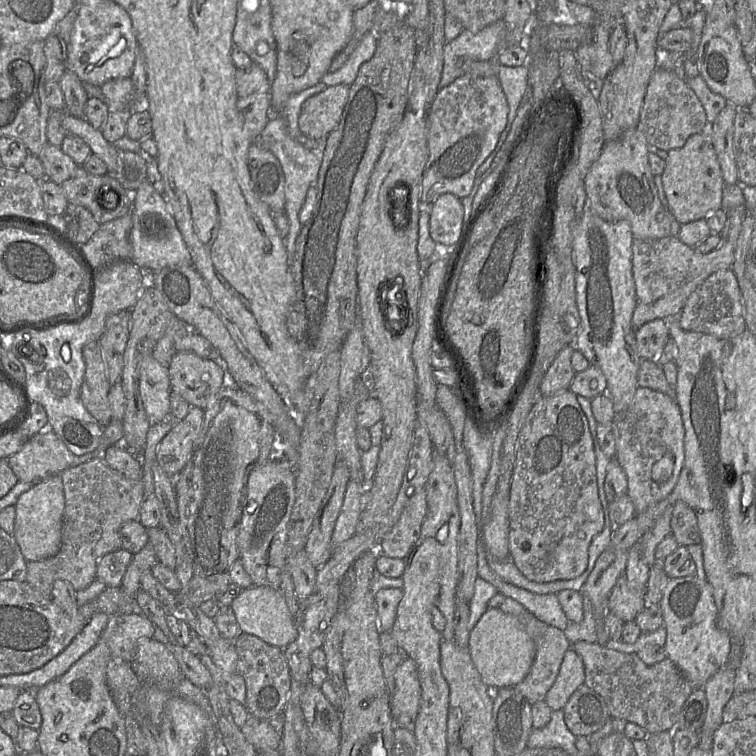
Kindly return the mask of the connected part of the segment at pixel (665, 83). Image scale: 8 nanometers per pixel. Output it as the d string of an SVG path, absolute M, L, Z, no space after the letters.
M657 67L650 76L638 123L648 145L665 151L680 148L691 135L707 131L706 125L704 108L685 79L672 70Z

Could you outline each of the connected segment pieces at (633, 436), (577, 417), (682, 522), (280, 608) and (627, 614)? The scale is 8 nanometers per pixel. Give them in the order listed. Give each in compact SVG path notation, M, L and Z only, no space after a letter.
M637 387L625 411L616 414L613 422L616 439L615 458L627 478L627 494L632 500L636 513L641 513L657 502L664 500L673 491L680 476L684 460L685 429L678 403L668 395L646 387Z
M570 389L556 393L553 396L540 397L532 407L525 420L516 442L515 462L512 469L512 479L510 484L508 514L510 558L527 579L540 583L552 582L556 580L568 580L578 577L585 571L588 562L588 549L592 539L603 528L604 513L598 495L596 458L594 453L593 439L589 430L589 423L586 415L578 403L577 395L574 394Z
M677 501L673 507L671 517L671 534L679 545L701 543L697 516L694 510L683 501Z
M257 587L244 589L236 597L231 609L241 633L257 637L267 644L284 649L297 637L295 617L290 612L283 594L271 587Z
M624 573L615 583L608 600L608 610L624 622L635 620L645 607L645 590L632 587Z

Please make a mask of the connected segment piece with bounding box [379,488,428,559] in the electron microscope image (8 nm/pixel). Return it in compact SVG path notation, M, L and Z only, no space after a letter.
M424 488L410 498L397 523L379 544L379 554L405 559L420 536L422 523L427 513Z

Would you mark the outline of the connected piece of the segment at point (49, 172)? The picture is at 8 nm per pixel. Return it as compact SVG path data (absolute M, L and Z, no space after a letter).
M47 143L38 157L42 162L46 178L58 185L74 176L78 168L78 165L61 150L60 146Z

